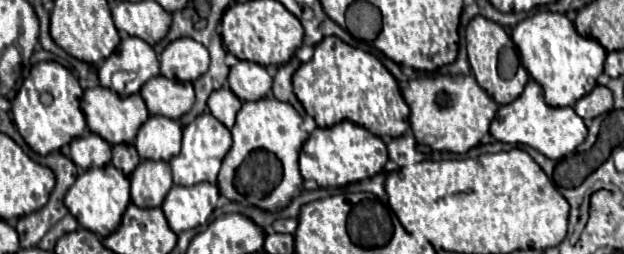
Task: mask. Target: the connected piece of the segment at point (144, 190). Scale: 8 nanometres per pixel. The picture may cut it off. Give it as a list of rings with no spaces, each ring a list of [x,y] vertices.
[[[142,160],[130,174],[130,196],[140,208],[156,208],[172,188],[170,164],[164,160]]]

